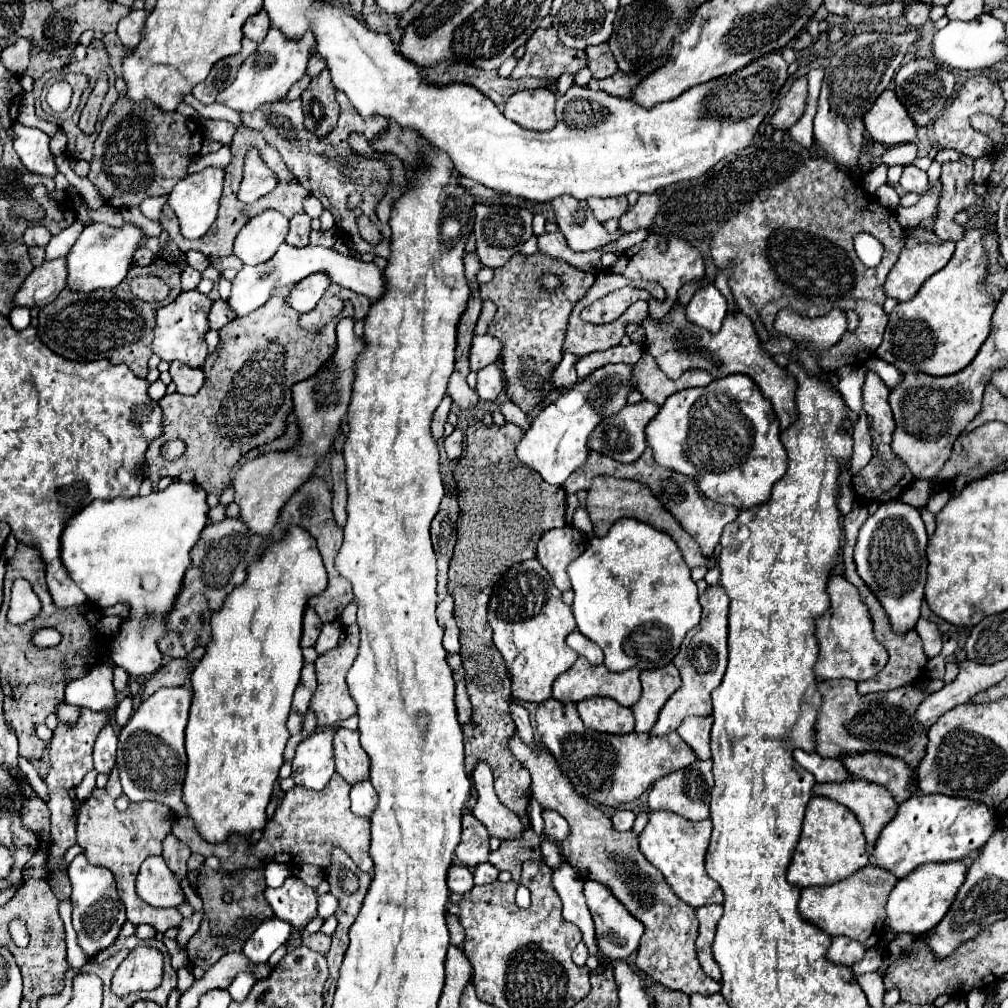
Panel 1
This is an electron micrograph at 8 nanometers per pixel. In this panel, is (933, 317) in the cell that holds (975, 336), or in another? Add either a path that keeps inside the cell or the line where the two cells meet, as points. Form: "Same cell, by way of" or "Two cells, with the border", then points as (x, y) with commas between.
Same cell, by way of (980, 332)

